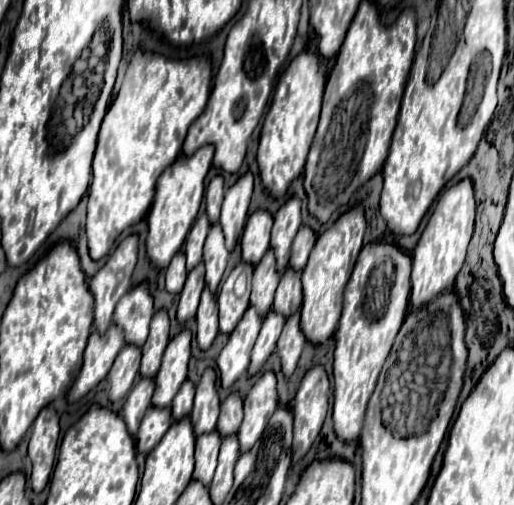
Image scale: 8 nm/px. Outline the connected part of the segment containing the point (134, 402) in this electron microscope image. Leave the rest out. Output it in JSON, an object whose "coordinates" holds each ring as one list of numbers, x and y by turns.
{"coordinates":[[141,379,127,395,121,417,125,419,129,433,135,435,137,427,145,415,145,411,151,407,151,395,155,391,155,381,153,379]]}

